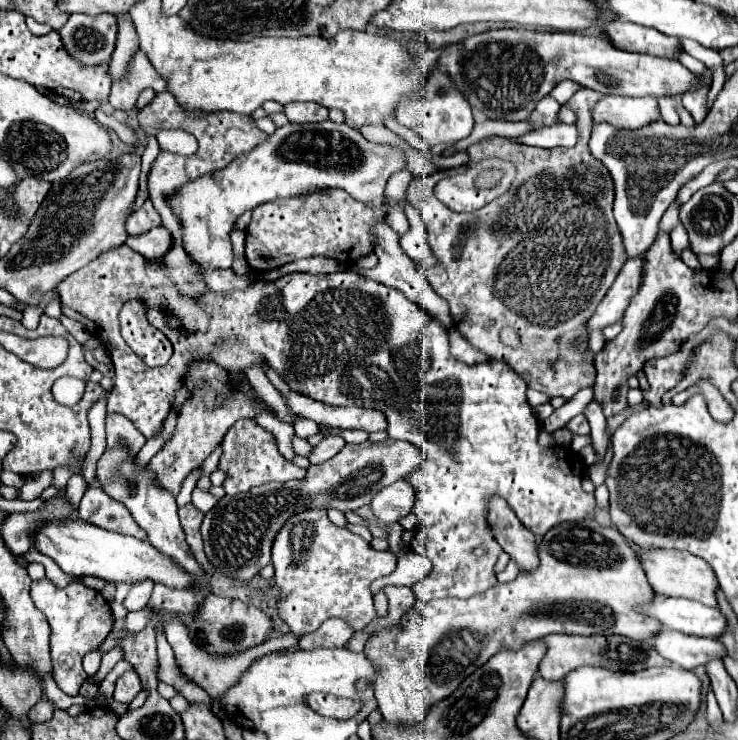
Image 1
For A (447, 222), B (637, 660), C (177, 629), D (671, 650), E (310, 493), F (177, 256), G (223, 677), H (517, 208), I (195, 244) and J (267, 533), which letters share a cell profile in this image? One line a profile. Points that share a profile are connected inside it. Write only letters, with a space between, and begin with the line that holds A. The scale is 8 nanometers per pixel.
A H
B
C G
D
E J
F
I

